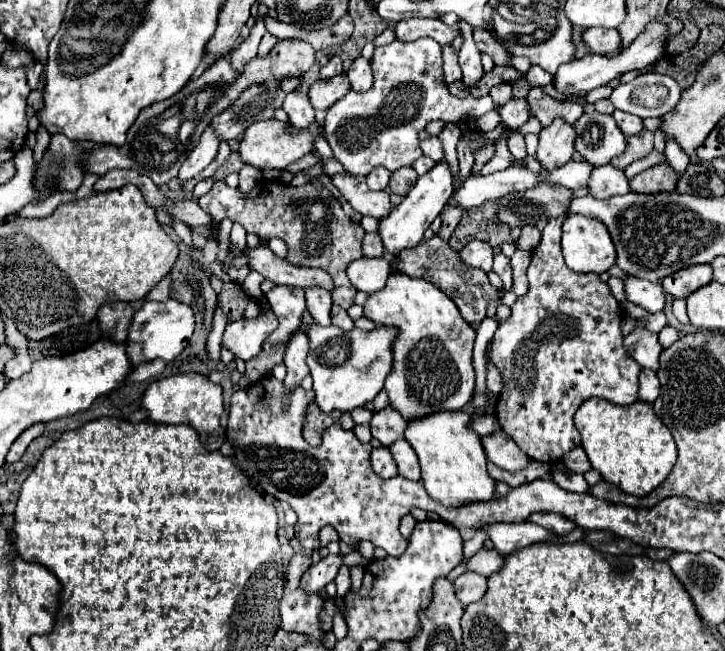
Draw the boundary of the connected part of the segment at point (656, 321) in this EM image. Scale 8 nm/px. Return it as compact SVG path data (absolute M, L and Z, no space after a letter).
M656 312L656 314L650 314L646 318L638 318L636 324L638 324L638 328L646 328L646 330L652 330L652 332L660 332L666 326L666 316L662 312Z

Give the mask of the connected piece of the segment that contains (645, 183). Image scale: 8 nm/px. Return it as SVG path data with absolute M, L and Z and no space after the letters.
M656 164L630 180L630 190L638 194L672 192L676 188L676 172L668 164Z

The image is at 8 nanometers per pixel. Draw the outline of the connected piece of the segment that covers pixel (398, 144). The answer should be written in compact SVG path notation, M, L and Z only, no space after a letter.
M418 38L414 42L402 42L394 40L388 46L380 46L374 50L372 56L372 74L374 74L374 84L368 92L364 94L346 94L340 98L334 106L328 108L326 120L324 120L324 138L328 140L334 158L350 172L360 178L366 178L372 168L376 166L386 166L390 172L410 166L416 158L422 156L420 150L420 138L418 134L426 128L428 122L432 120L446 120L446 122L458 122L464 114L472 112L472 116L480 118L488 110L494 108L494 102L490 96L484 96L480 100L474 100L472 96L466 100L454 98L444 82L442 74L442 48L436 40L432 38Z

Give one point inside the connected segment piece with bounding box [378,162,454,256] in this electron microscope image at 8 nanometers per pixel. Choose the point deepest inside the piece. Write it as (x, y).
(404, 227)

